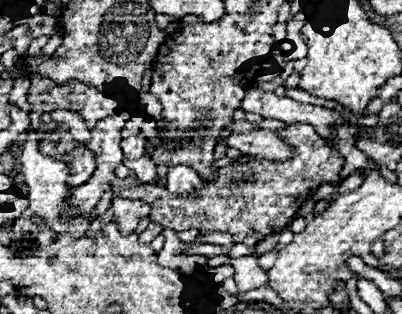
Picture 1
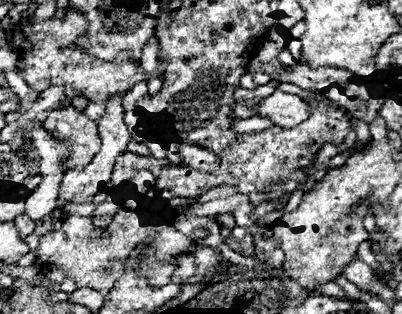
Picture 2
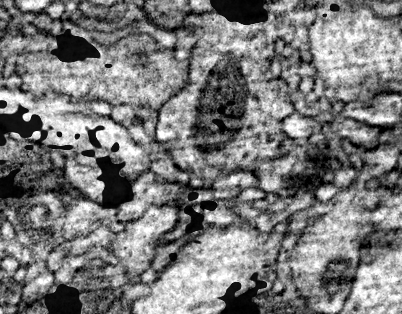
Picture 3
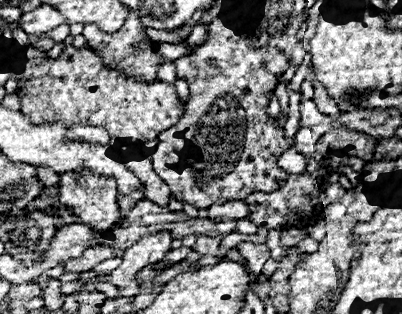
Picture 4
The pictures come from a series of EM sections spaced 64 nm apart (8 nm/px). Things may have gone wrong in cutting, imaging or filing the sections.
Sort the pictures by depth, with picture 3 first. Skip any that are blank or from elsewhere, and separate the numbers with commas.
3, 4, 2, 1

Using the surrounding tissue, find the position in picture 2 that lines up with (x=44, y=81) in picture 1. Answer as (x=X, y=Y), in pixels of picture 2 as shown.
(x=47, y=55)

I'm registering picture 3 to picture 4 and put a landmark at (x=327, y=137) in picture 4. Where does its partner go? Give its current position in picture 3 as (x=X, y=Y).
(x=330, y=127)

